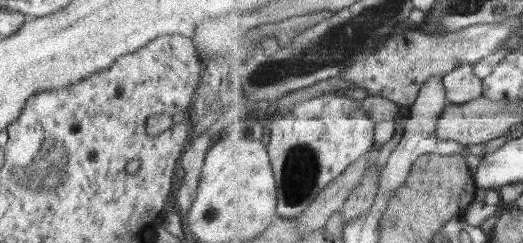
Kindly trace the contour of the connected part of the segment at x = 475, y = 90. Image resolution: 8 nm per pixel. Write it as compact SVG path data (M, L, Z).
M476 64L460 65L444 78L449 97L454 103L469 103L485 96L485 82L480 75L477 75Z

